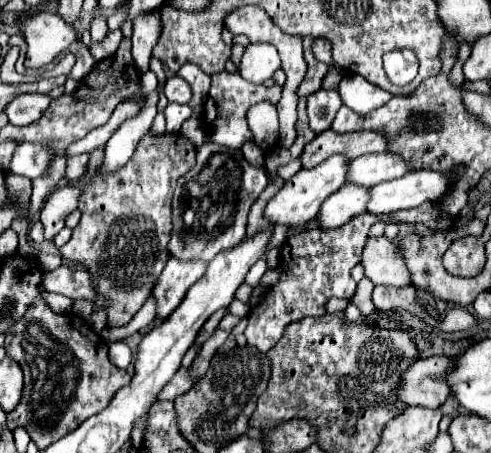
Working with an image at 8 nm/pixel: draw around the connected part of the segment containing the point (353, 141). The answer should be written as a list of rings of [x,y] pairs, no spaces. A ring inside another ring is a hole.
[[[325,130],[323,134],[317,134],[315,140],[305,144],[301,154],[301,164],[303,168],[313,168],[333,154],[343,154],[347,160],[351,160],[363,154],[385,152],[385,148],[387,148],[385,134],[377,132],[335,134],[333,130]]]

